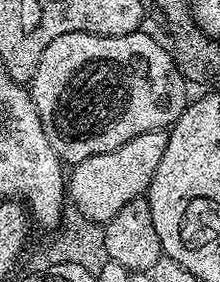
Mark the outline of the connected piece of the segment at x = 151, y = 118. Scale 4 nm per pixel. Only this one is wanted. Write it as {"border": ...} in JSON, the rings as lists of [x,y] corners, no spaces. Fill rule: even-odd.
{"border":[[[73,32],[57,36],[57,40],[45,48],[41,64],[37,64],[37,72],[30,80],[29,89],[33,104],[43,121],[45,136],[49,136],[53,152],[57,152],[64,163],[74,164],[101,152],[113,152],[113,148],[129,144],[129,140],[133,140],[133,136],[141,136],[141,132],[167,130],[181,116],[189,101],[188,83],[175,67],[170,49],[143,33],[106,38],[100,34]]]}

